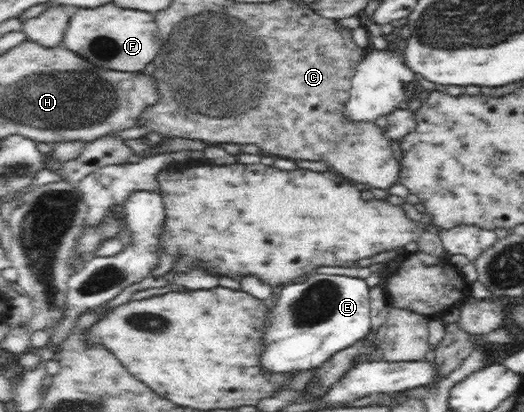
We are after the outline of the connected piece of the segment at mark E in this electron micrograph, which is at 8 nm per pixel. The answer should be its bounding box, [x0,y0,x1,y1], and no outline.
[259,274,373,377]

